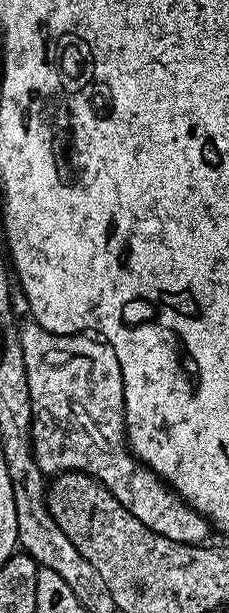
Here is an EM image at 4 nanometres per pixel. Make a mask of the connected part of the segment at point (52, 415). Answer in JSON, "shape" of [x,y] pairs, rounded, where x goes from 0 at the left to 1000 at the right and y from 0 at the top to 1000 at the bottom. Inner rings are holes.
{"shape":[[[135,522],[92,524],[79,537],[96,587],[114,587],[114,626],[131,626],[140,736],[166,763],[183,763],[201,777],[341,767],[354,773],[424,780],[515,816],[515,822],[568,835],[568,842],[603,842],[638,861],[690,868],[690,874],[738,878],[751,873],[751,845],[838,845],[838,827],[668,767],[611,759],[559,731],[541,698],[541,622],[498,568],[380,543],[223,545]]]}

